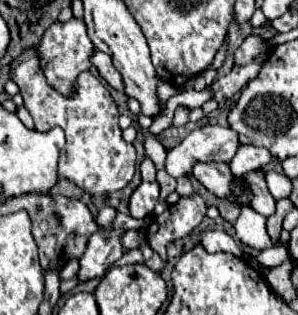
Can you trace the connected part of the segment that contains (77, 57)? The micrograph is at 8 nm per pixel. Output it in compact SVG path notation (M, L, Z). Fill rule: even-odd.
M70 19L68 23L52 23L44 35L42 35L42 41L38 43L36 47L36 53L38 53L38 59L40 59L40 65L42 65L42 71L44 71L44 77L48 81L48 85L52 85L52 89L56 89L58 93L66 95L66 97L72 97L74 91L76 91L76 77L82 73L82 71L88 71L90 69L90 55L94 51L94 45L90 39L86 39L86 25L84 21L80 19Z

